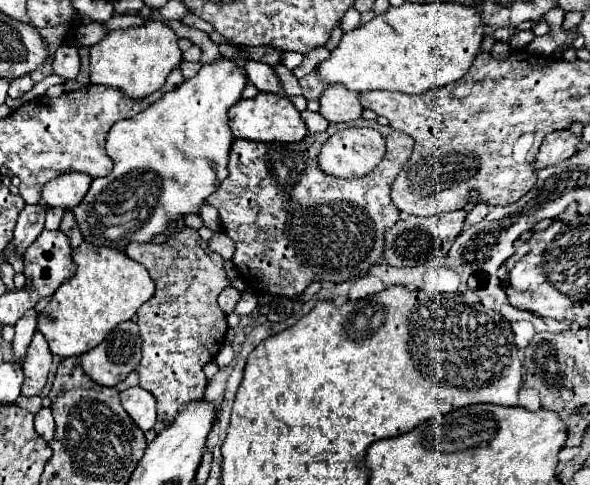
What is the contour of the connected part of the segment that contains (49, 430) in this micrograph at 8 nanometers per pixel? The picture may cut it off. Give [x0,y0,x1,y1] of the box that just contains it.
[34,408,54,442]

